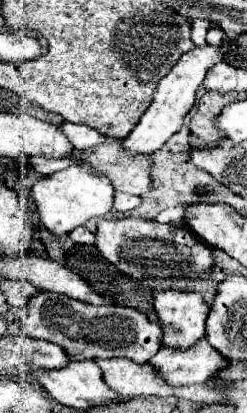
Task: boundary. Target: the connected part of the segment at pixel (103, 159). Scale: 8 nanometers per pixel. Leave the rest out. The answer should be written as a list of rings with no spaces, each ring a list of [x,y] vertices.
[[[118,143],[82,151],[86,165],[110,177],[116,191],[146,195],[152,191],[152,155],[128,155]]]

